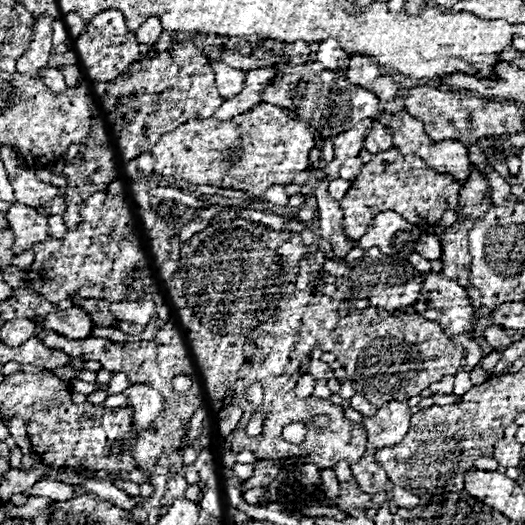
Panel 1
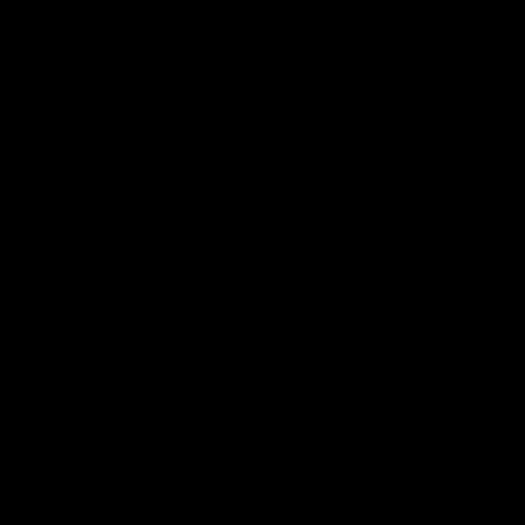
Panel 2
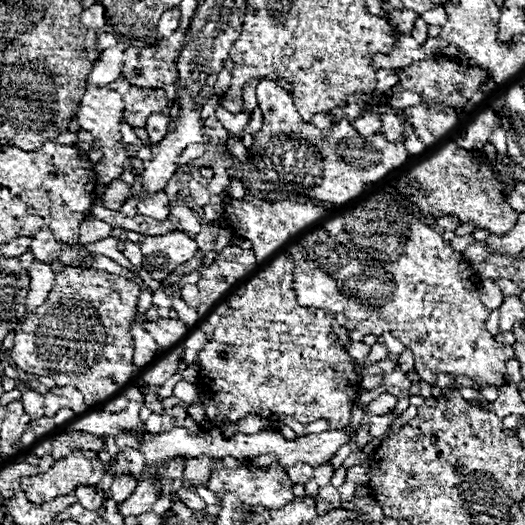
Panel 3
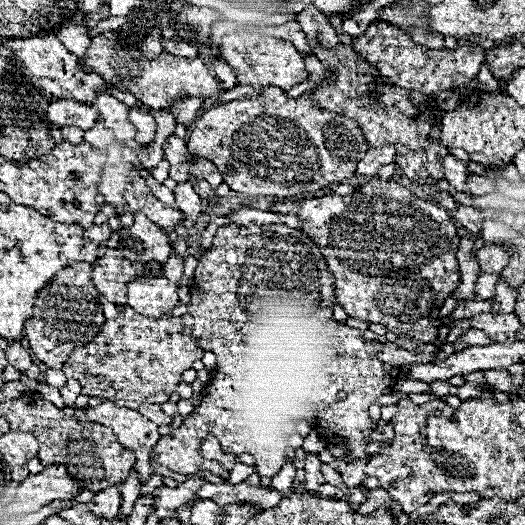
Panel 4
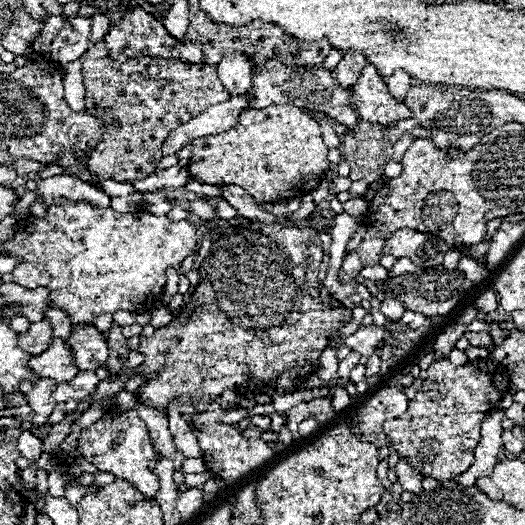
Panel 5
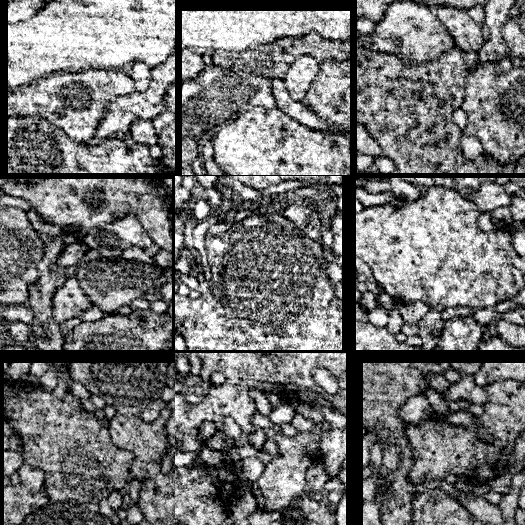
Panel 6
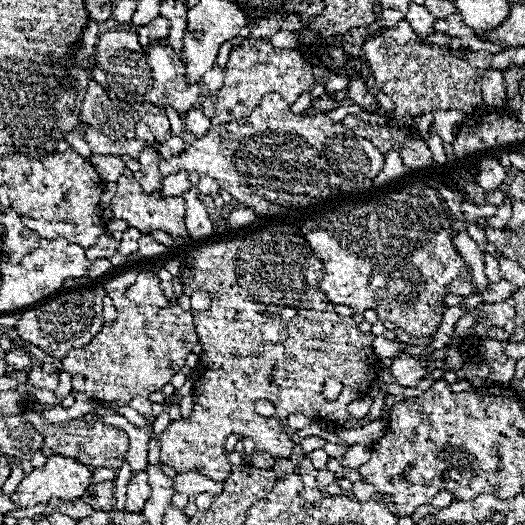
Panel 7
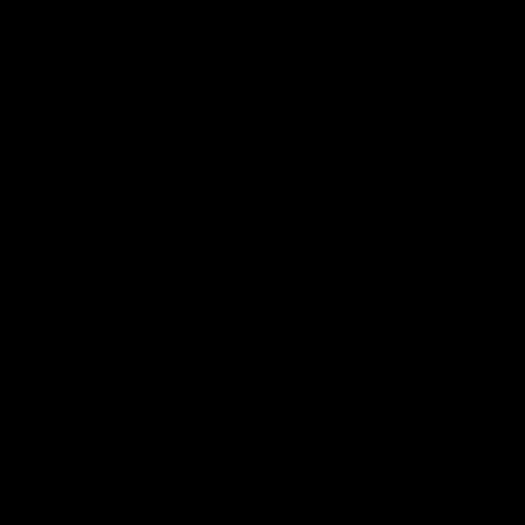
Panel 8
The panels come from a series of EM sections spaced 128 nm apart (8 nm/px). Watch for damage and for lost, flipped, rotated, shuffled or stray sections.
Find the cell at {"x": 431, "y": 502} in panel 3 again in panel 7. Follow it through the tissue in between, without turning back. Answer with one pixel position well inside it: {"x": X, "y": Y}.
{"x": 481, "y": 441}

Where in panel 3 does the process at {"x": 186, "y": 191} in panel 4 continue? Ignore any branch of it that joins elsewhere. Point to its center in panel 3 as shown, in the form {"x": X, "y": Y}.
{"x": 207, "y": 245}

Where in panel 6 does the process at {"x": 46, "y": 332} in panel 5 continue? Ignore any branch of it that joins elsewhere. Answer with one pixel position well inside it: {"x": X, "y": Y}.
{"x": 518, "y": 336}

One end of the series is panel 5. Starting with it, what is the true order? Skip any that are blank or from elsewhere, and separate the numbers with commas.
5, 6, 1, 4, 7, 3

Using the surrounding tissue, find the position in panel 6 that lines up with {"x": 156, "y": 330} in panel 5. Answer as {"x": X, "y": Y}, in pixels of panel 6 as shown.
{"x": 382, "y": 322}

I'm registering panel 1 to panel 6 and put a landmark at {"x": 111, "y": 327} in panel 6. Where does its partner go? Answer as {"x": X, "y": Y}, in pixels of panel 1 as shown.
{"x": 402, "y": 325}

